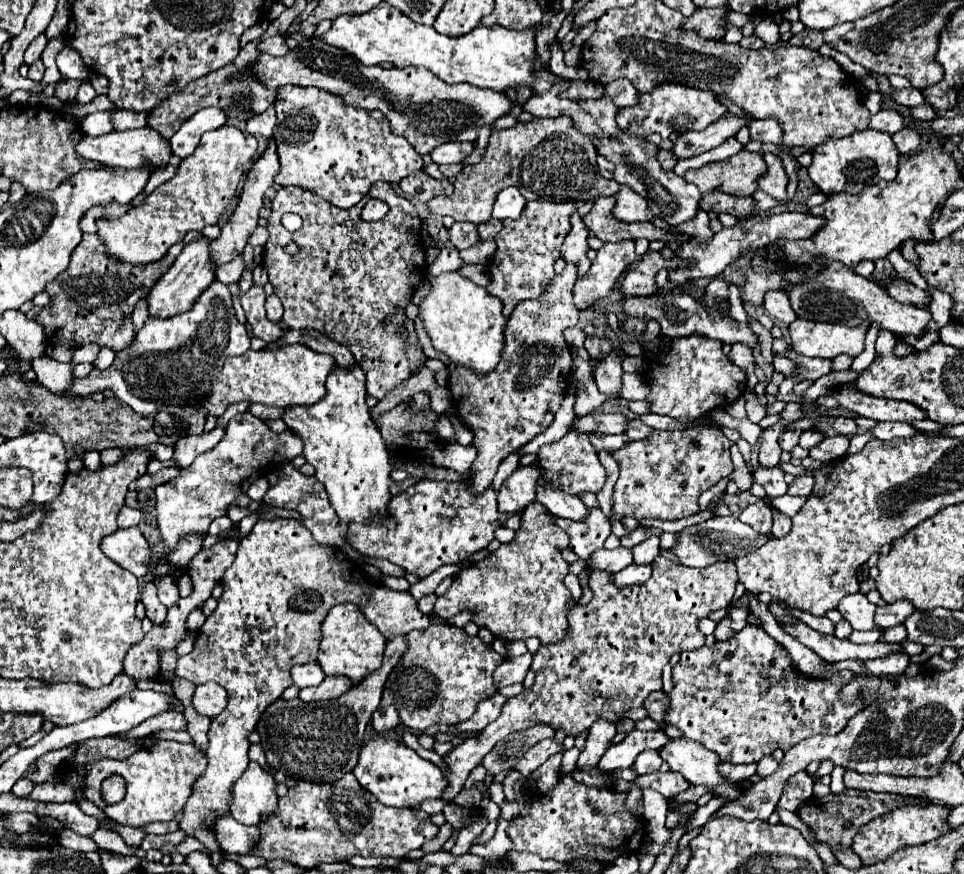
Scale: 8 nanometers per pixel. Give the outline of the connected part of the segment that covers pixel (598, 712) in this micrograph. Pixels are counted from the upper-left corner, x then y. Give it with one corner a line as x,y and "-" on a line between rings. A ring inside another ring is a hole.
659,555
653,563
651,579
643,585
617,589
611,573
591,571
589,587
593,599
587,605
575,605
567,613
567,637
553,645
541,645
533,655
533,689
523,689
517,697
511,697
503,705
501,715
479,737
465,739
443,757
447,787
441,799
453,801
471,769
481,763
497,741
513,731
533,727
535,723
551,723
555,729
563,727
567,735
579,735
597,719
615,723
623,711
641,707
649,693
661,691
661,671
673,653
705,645
705,635
697,629
697,621
715,609
729,607
737,587
737,571
733,561
691,569

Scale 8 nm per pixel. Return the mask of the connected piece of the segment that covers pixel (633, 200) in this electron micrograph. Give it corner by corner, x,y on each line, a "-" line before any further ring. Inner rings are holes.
621,185
621,189
615,193
615,207
613,207
615,219
623,223
633,221
651,221
653,215
645,203
643,197
639,197
635,191

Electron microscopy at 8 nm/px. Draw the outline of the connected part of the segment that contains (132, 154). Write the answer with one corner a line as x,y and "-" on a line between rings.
149,127
143,129
127,129
127,131
111,131
107,135
91,137
83,135
77,143
77,153
85,159
97,161
101,165
111,167
123,167
123,169
137,169
137,167
165,167
171,157
169,141
165,141
157,131
151,131

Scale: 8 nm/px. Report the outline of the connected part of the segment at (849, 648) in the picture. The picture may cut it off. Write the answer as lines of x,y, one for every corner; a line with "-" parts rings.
779,623
779,627
795,637
801,645
809,647
815,655
819,655
823,661
835,663
843,659
879,659
879,657
889,657
893,653
901,651
901,643
873,643
873,645
855,645
849,639
841,641
835,635
823,635
807,627
805,623

